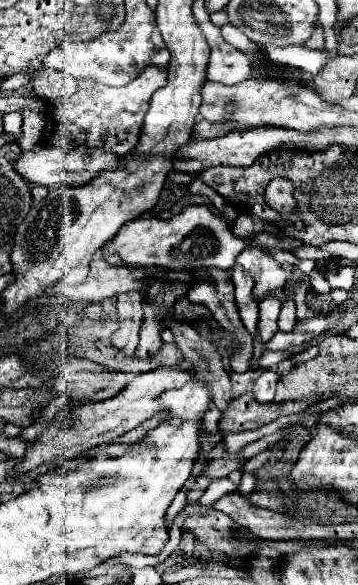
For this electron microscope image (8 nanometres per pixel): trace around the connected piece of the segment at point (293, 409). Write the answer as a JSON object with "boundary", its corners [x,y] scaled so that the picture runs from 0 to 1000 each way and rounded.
{"boundary":[[[679,674],[668,680],[651,680],[645,691],[634,694],[634,701],[623,704],[623,711],[612,715],[612,735],[623,742],[645,742],[645,738],[679,738],[679,735],[718,735],[729,732],[735,725],[751,725],[757,718],[779,715],[779,711],[802,711],[802,708],[830,708],[830,704],[852,704],[869,691],[858,687],[796,687],[791,694],[785,691],[768,691],[768,687],[751,687],[751,691],[723,691],[712,687],[707,674]]]}

